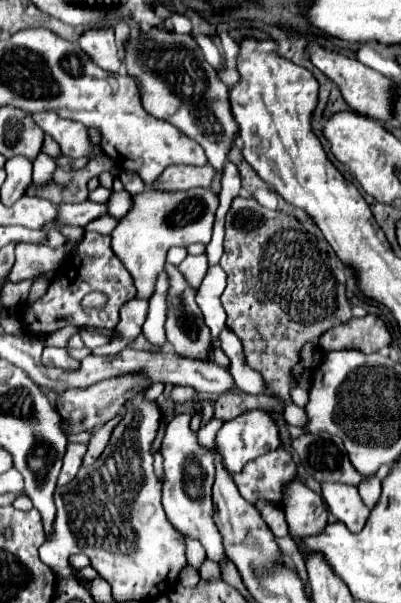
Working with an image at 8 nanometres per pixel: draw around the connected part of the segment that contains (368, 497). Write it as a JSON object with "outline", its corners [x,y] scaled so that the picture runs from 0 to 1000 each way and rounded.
{"outline":[[[938,789],[928,793],[908,793],[898,803],[893,803],[893,813],[898,813],[898,823],[908,829],[908,836],[918,842],[933,842],[943,826],[948,826],[948,816],[953,816],[953,806],[948,806],[948,796]]]}

